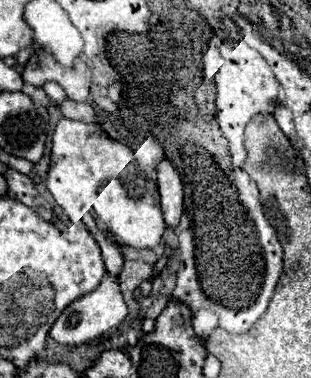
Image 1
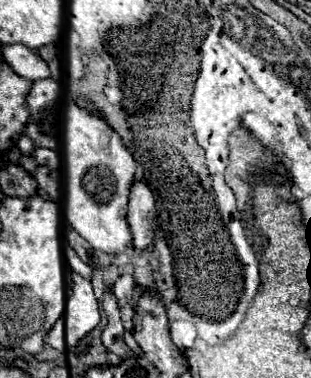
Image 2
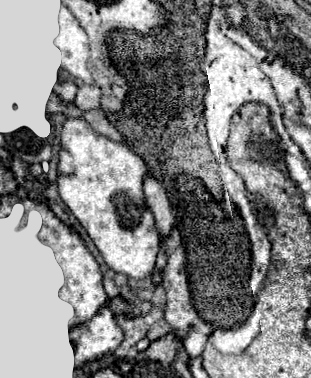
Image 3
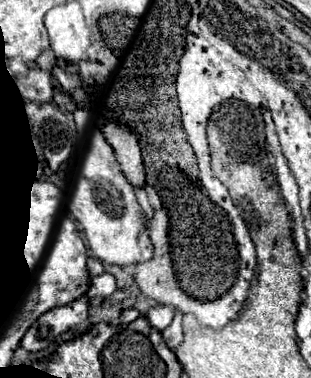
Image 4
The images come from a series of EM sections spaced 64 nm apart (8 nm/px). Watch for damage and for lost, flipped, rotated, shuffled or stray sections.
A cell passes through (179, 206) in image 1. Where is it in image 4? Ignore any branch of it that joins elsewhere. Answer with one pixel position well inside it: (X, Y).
(125, 143)

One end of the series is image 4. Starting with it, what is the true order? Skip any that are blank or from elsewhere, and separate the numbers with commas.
4, 3, 1, 2

